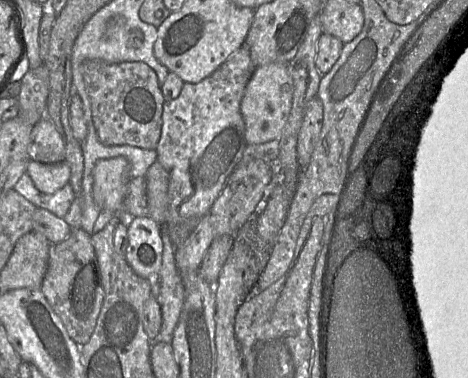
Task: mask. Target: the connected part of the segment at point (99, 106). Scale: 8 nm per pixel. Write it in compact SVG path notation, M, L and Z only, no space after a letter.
M83 62L83 79L91 102L98 139L104 145L130 145L156 150L161 131L165 98L154 70L144 62Z

